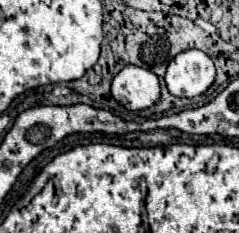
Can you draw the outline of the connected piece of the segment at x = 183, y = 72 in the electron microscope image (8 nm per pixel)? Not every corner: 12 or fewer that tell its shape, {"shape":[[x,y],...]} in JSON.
{"shape":[[179,53],[167,67],[171,95],[197,97],[215,81],[209,55]]}

